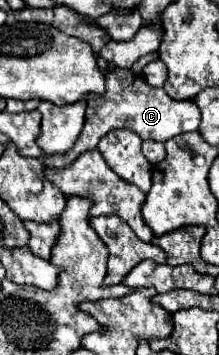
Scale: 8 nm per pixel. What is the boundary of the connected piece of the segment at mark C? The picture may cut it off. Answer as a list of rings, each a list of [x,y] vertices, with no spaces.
[[[97,57],[97,67],[101,69],[105,77],[105,93],[89,93],[87,97],[87,115],[85,115],[85,127],[75,141],[75,145],[67,153],[57,155],[43,155],[45,165],[53,167],[65,167],[73,159],[77,159],[81,153],[95,149],[99,139],[107,135],[113,129],[131,129],[135,131],[143,141],[167,141],[179,133],[185,131],[197,131],[197,125],[201,121],[201,113],[193,101],[173,101],[163,87],[151,87],[141,75],[135,75],[129,69],[109,67],[109,63],[103,57]]]

